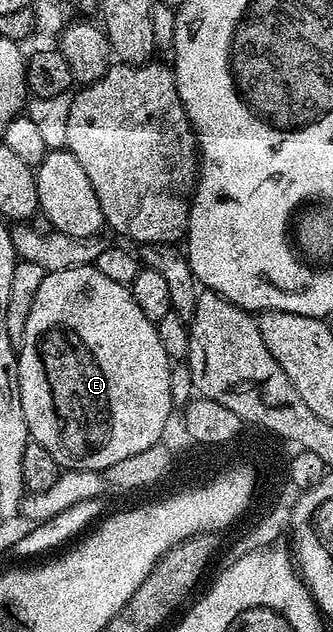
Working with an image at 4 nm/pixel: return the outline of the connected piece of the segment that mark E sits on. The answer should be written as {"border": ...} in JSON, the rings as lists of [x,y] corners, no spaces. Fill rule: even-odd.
{"border":[[[94,264],[89,266],[73,266],[69,270],[57,270],[49,272],[45,279],[41,282],[41,287],[37,289],[37,298],[33,298],[33,310],[29,310],[29,322],[25,322],[25,334],[23,335],[22,344],[18,345],[17,355],[19,358],[19,389],[21,390],[21,410],[25,410],[25,422],[30,439],[36,444],[45,446],[45,450],[49,450],[49,454],[53,454],[53,458],[59,463],[60,469],[74,470],[89,470],[90,472],[103,472],[106,469],[113,467],[117,462],[125,462],[125,458],[133,458],[133,454],[141,454],[145,450],[152,448],[154,444],[160,443],[164,439],[163,427],[167,424],[167,419],[171,416],[173,405],[171,395],[169,394],[169,374],[173,361],[167,357],[165,350],[161,347],[161,338],[157,338],[157,330],[155,329],[156,321],[145,318],[145,313],[141,310],[141,306],[137,306],[137,302],[133,302],[133,294],[130,287],[121,282],[112,282],[110,278],[105,278],[105,274],[101,274],[101,270],[97,270]]]}

